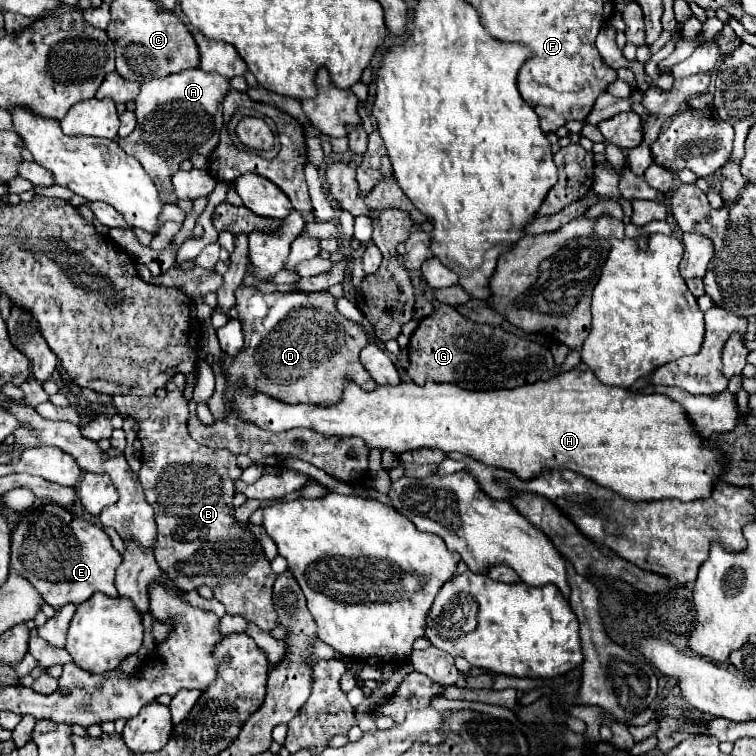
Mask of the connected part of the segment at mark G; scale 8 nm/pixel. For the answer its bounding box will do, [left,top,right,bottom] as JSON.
[408,301,552,391]

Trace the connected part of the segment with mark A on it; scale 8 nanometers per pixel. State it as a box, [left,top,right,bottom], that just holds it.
[118,69,230,203]

